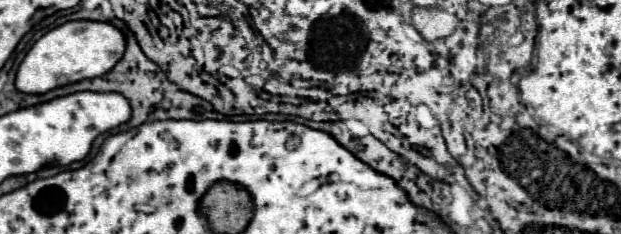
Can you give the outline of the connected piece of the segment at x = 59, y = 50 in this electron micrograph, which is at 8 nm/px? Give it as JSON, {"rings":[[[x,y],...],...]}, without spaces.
{"rings":[[[68,21],[42,35],[22,59],[16,73],[16,89],[22,93],[46,93],[50,89],[104,75],[122,59],[124,33],[104,21]]]}

